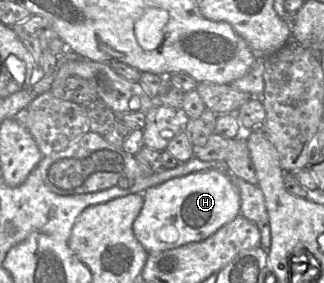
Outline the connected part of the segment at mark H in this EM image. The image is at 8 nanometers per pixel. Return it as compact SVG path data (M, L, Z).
M206 170L169 179L144 191L143 206L133 222L133 233L147 253L173 249L202 241L240 214L240 195L231 178L222 170Z

